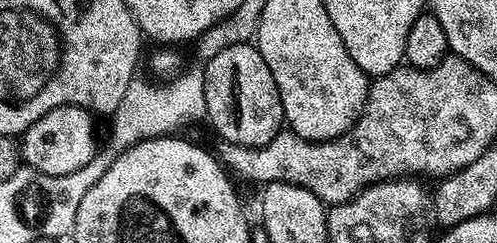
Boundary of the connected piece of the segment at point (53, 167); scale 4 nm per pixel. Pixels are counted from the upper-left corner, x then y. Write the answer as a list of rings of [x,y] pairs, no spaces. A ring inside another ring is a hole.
[[[60,105],[51,111],[47,111],[47,115],[43,115],[29,129],[26,129],[20,138],[19,153],[23,158],[24,164],[47,175],[68,175],[73,171],[77,171],[81,167],[86,166],[90,162],[95,150],[93,144],[93,121],[88,109],[81,109],[78,105]]]

